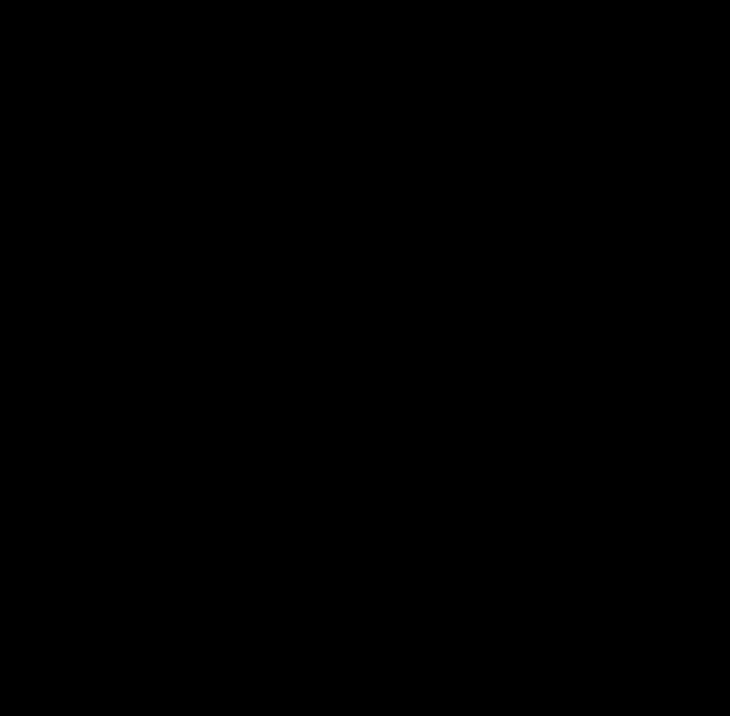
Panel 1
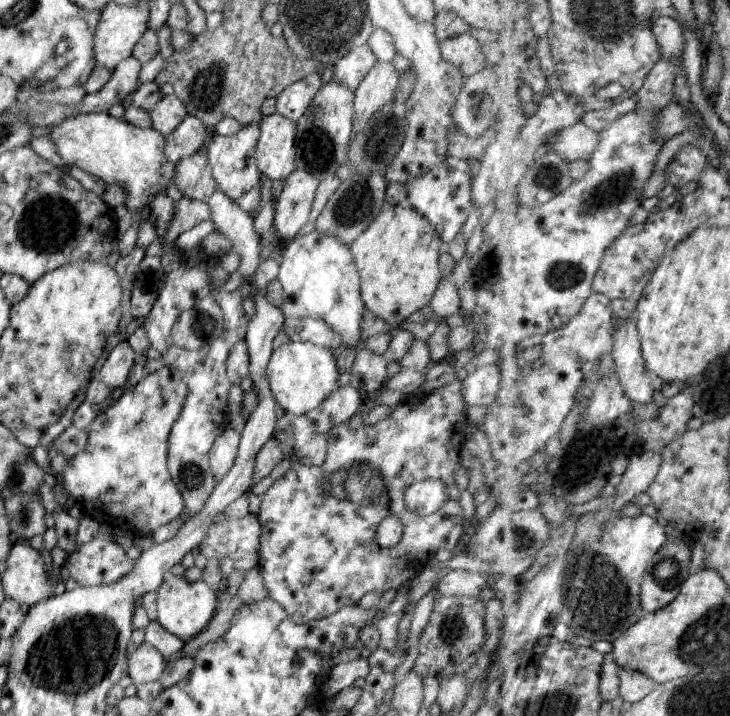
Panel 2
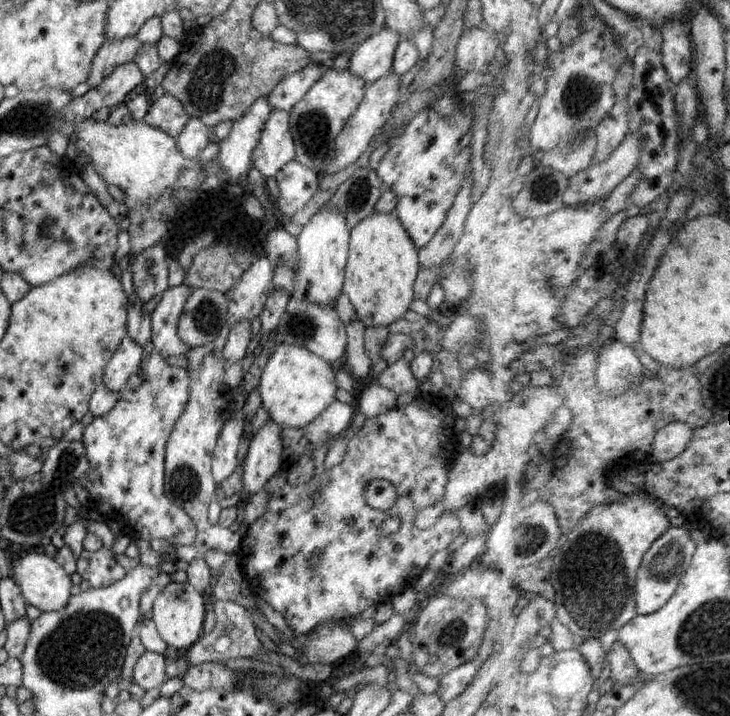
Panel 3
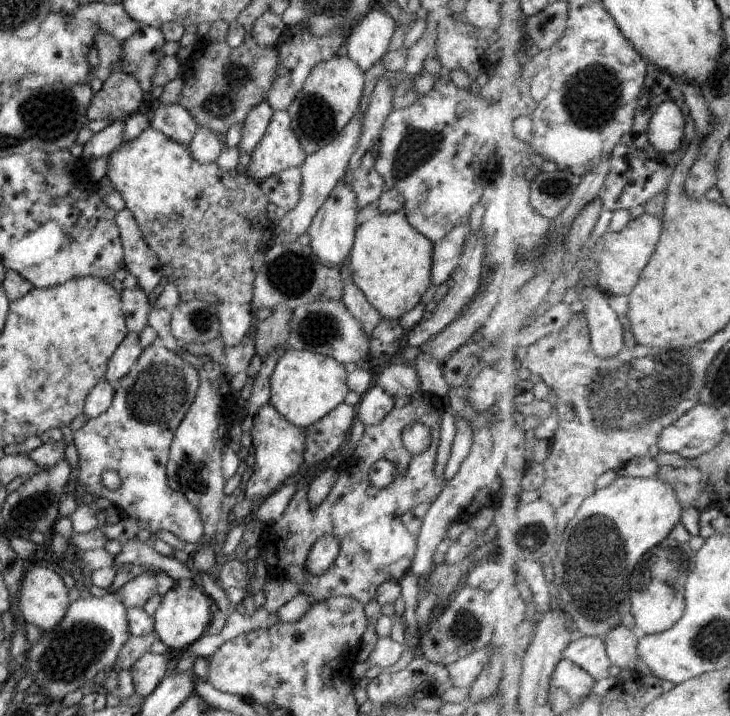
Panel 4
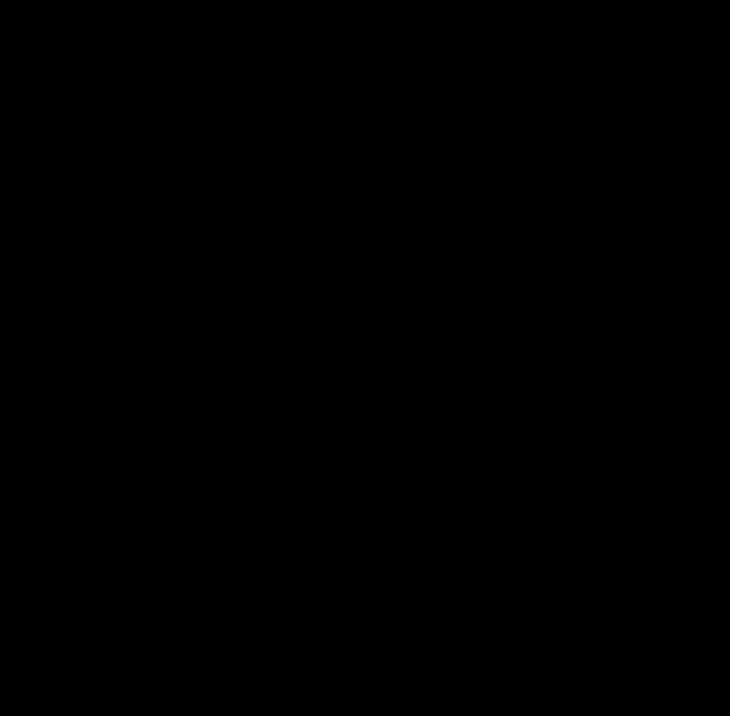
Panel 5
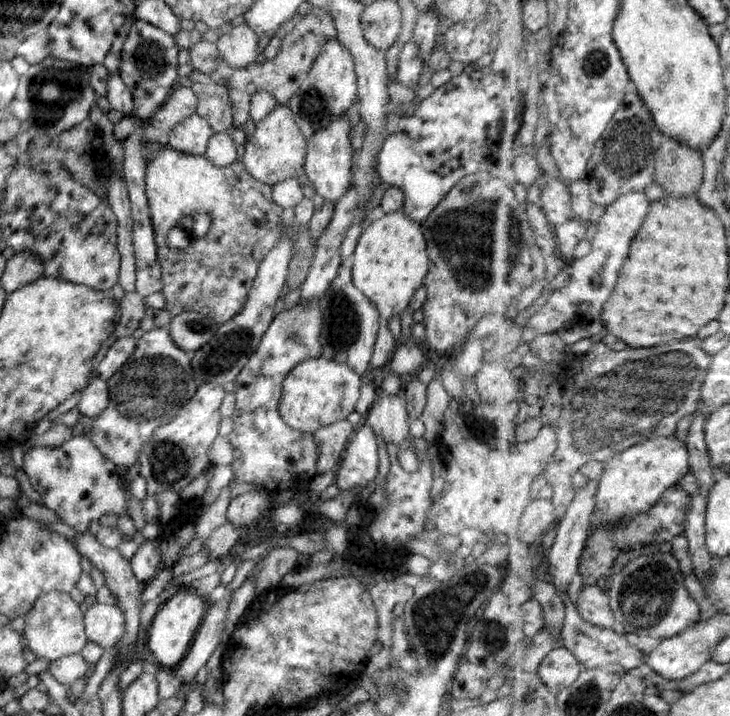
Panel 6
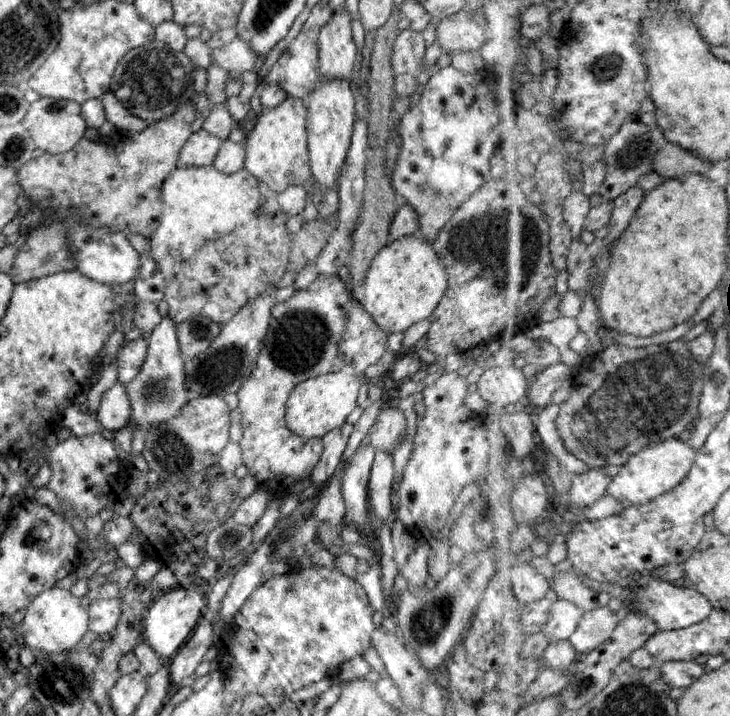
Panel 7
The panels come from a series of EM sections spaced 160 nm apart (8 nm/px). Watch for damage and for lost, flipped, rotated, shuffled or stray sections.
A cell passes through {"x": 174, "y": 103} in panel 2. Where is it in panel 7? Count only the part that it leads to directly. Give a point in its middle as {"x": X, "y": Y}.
{"x": 199, "y": 150}

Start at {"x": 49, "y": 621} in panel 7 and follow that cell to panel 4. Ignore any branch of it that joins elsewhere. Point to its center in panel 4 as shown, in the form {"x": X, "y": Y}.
{"x": 43, "y": 599}

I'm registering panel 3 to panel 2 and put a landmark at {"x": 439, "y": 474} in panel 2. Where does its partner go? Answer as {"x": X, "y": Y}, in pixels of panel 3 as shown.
{"x": 439, "y": 480}

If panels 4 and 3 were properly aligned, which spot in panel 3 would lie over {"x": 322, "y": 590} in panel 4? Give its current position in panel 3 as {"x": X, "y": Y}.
{"x": 308, "y": 604}

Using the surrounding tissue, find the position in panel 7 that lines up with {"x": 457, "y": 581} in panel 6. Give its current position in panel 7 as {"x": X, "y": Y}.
{"x": 446, "y": 574}

